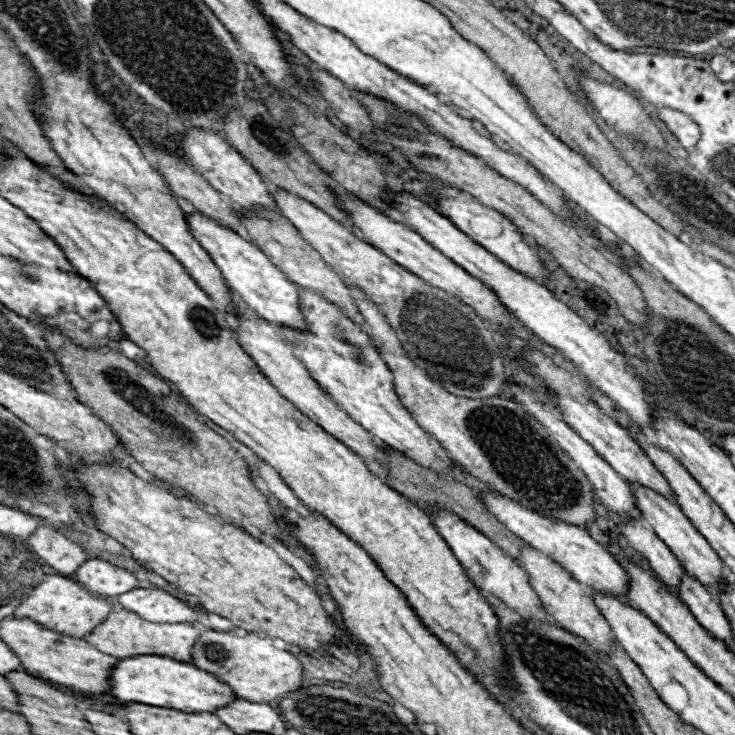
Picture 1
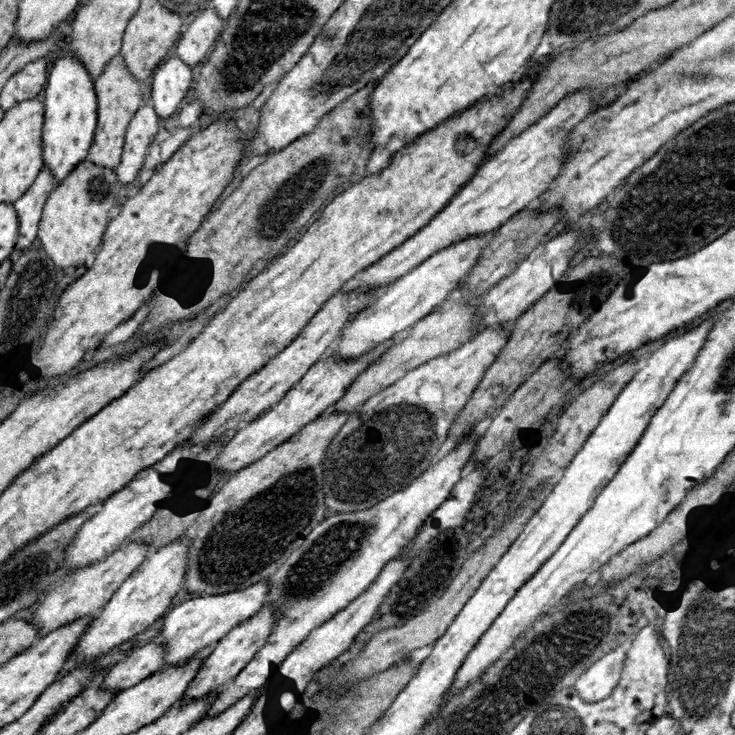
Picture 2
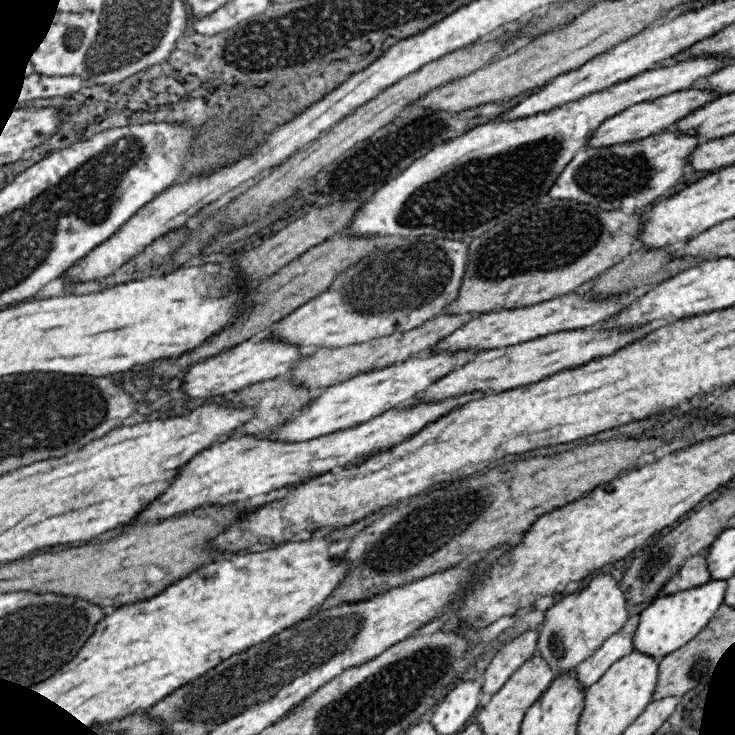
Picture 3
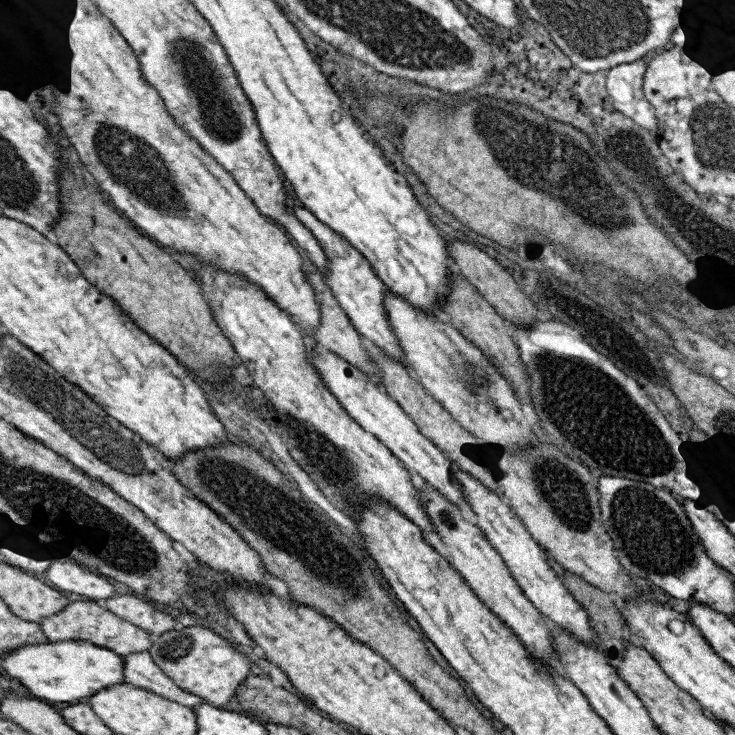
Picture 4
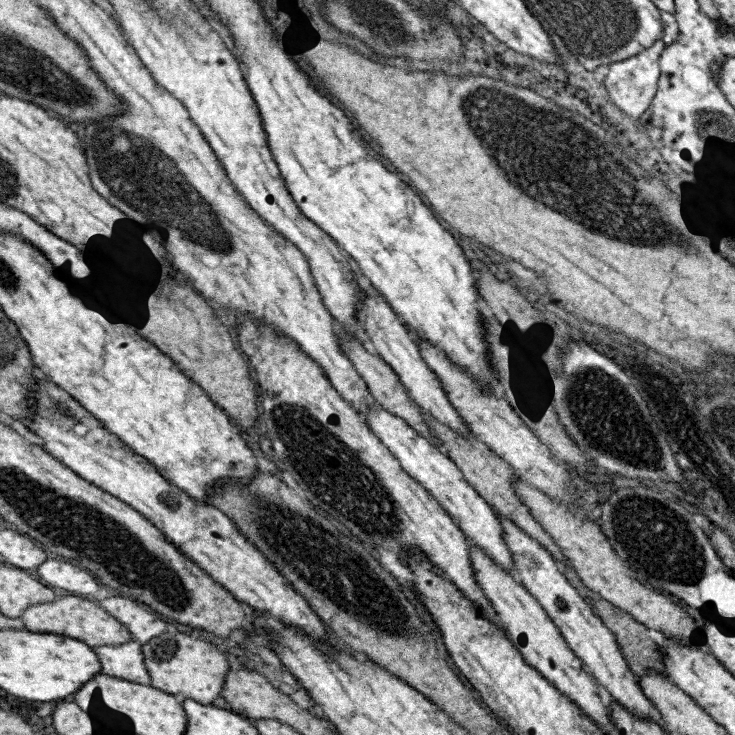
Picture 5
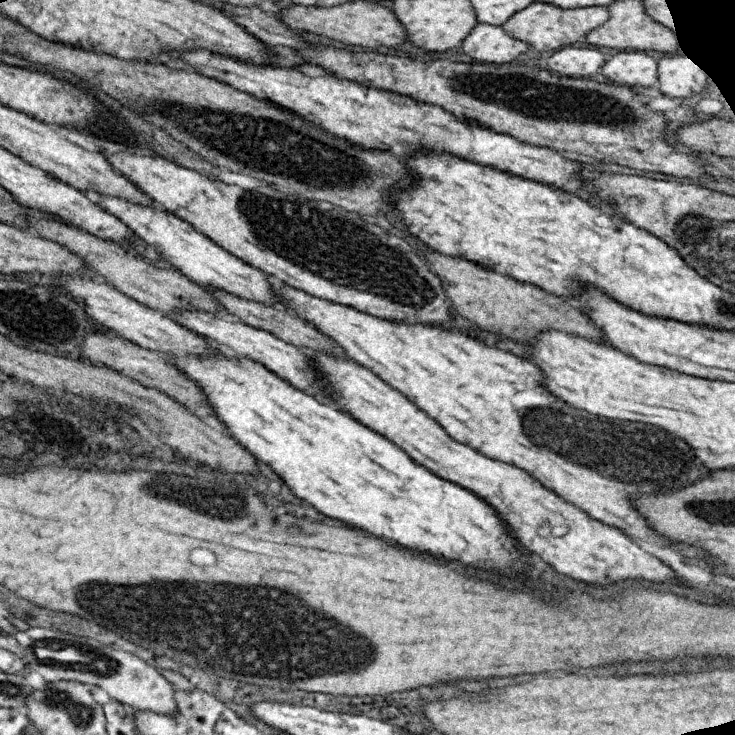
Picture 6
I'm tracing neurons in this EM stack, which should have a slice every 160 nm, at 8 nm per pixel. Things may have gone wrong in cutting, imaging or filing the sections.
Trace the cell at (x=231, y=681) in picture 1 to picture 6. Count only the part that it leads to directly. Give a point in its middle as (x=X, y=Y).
(x=436, y=22)

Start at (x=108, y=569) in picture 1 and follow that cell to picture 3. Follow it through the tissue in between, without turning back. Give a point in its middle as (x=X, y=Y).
(x=450, y=717)

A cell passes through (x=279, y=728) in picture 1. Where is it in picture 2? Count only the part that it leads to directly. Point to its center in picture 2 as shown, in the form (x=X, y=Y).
(x=29, y=208)

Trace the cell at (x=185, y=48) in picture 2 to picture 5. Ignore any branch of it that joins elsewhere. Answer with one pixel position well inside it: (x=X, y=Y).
(x=24, y=554)

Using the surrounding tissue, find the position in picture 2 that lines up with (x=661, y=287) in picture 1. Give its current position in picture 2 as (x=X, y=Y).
(x=433, y=665)

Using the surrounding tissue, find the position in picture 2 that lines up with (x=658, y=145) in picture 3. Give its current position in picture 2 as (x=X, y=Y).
(x=168, y=674)

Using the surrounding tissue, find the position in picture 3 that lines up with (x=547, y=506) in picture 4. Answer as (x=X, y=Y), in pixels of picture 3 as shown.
(x=564, y=255)

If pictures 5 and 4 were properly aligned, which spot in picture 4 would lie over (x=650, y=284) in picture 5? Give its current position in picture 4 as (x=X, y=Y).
(x=650, y=284)

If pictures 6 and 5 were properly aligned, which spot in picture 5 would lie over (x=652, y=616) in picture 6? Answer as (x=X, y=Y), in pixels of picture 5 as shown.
(x=198, y=30)

